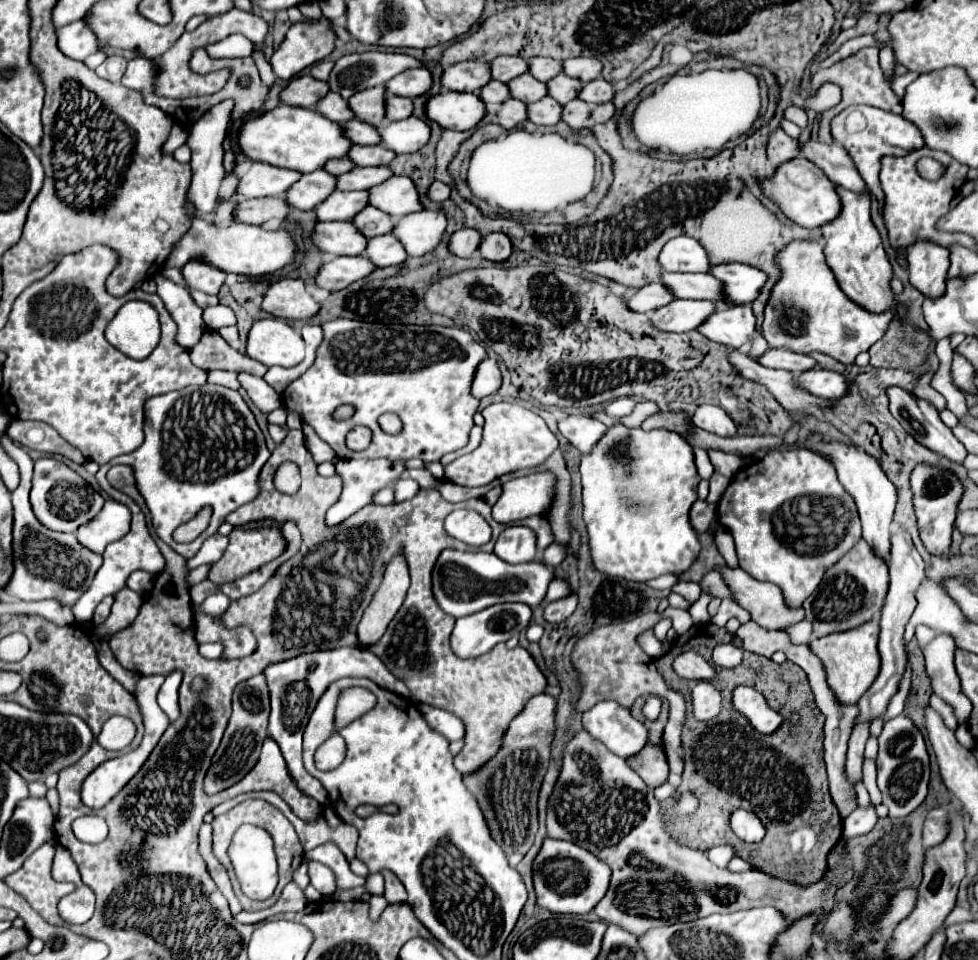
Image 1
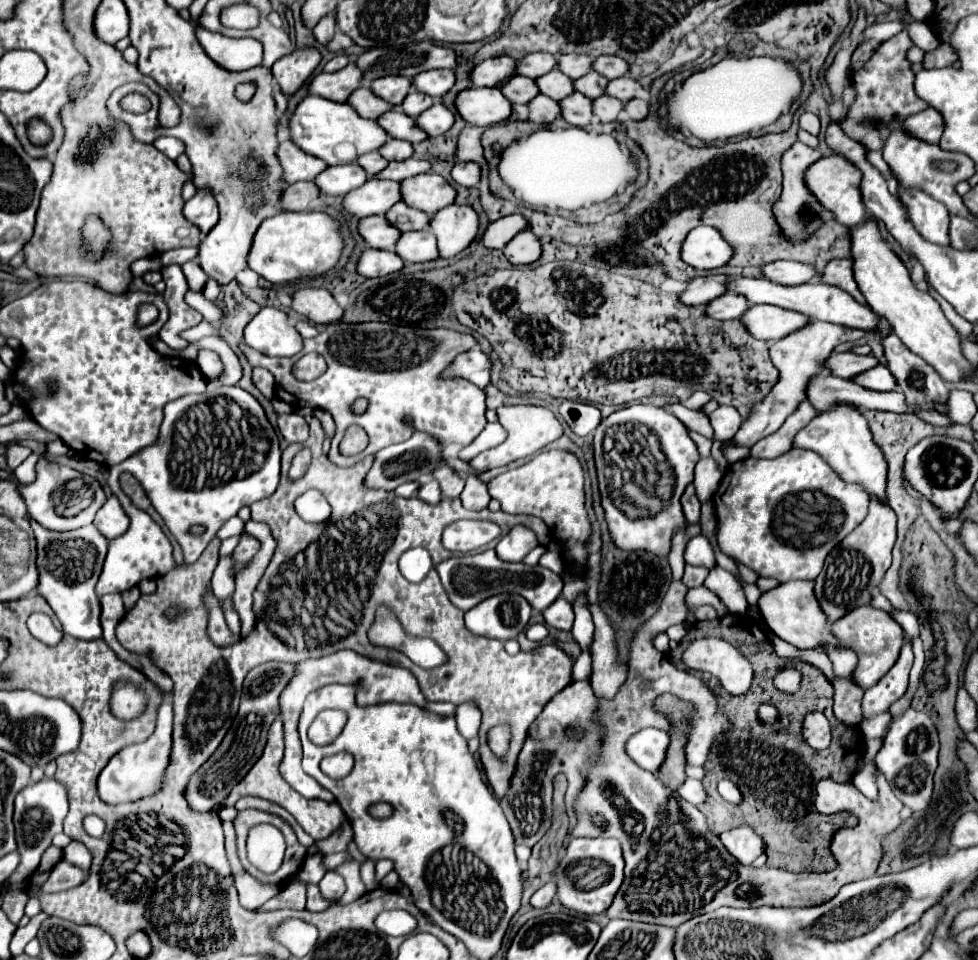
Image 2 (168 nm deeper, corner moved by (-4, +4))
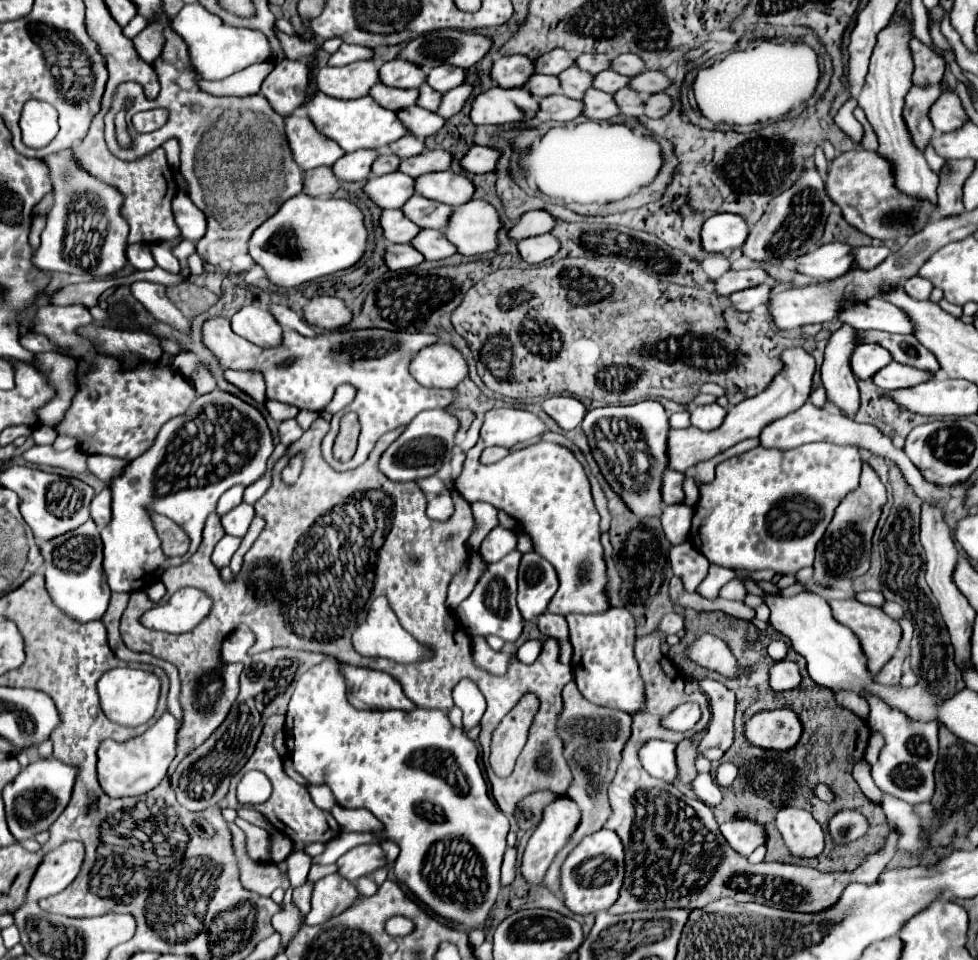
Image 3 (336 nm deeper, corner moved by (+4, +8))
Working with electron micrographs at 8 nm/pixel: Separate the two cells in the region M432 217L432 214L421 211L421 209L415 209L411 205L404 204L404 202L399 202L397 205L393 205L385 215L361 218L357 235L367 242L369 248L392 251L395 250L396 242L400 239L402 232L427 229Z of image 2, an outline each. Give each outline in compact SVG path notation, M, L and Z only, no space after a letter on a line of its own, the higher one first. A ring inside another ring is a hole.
M399 202L385 213L385 217L394 227L407 232L427 229L433 215L421 211L421 209L415 209L411 205L404 204L404 202Z
M385 215L363 217L357 228L357 235L367 242L369 248L390 251L395 250L402 232L390 224Z

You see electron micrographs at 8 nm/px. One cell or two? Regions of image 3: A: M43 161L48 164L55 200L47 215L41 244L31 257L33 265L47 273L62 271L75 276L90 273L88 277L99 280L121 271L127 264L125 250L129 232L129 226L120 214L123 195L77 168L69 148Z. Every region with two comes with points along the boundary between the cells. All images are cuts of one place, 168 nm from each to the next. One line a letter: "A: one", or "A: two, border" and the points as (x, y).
A: one

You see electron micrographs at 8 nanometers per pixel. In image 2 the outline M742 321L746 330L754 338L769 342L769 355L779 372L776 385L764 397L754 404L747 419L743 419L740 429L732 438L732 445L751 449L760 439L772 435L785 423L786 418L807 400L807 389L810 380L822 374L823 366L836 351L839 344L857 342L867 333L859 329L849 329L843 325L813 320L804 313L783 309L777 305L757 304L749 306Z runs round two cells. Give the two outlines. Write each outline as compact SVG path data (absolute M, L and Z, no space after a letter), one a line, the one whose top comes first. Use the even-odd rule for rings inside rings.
M757 304L749 306L739 321L754 338L771 343L804 328L813 318L777 305Z
M813 320L804 328L780 338L778 342L769 344L769 355L772 363L779 372L776 385L764 397L764 400L754 404L747 419L743 419L740 429L732 438L732 445L751 449L760 439L772 435L785 423L786 418L796 410L803 401L807 400L807 389L810 380L822 374L823 366L836 351L839 344L857 342L863 339L867 333L859 329L849 329L843 325Z

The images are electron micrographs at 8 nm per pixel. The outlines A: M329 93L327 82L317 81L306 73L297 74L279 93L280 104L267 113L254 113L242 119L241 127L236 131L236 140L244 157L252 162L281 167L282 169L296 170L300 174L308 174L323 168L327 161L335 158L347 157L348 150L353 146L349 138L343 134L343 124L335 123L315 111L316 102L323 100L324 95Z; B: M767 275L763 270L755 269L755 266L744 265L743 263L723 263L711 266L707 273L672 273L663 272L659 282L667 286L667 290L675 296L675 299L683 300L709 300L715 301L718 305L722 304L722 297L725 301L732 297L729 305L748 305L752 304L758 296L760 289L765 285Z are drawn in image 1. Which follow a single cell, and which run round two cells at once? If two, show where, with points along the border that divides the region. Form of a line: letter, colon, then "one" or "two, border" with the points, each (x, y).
A: two, border (280, 104), (311, 107), (313, 109)
B: two, border (707, 273), (710, 273), (722, 283), (725, 296)

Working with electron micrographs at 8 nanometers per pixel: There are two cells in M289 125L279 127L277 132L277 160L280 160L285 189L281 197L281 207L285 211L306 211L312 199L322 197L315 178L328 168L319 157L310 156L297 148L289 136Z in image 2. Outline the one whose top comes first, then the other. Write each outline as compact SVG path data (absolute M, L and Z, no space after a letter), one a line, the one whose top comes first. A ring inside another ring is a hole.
M289 125L279 127L277 132L277 160L280 160L285 184L315 180L319 173L328 168L328 164L297 148L289 132Z
M315 180L285 184L285 189L283 189L281 197L281 207L285 211L306 211L311 207L308 203L312 199L316 199L316 197L320 198L322 194Z

